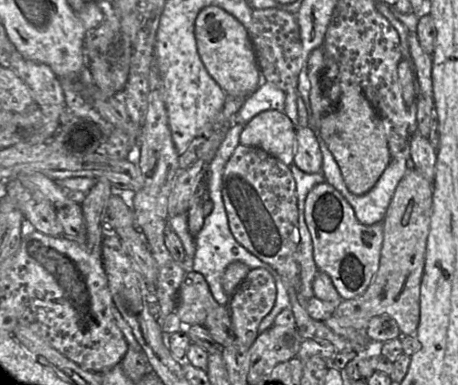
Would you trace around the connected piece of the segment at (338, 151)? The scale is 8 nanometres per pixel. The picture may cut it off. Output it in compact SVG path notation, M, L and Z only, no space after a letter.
M322 47L314 49L307 62L311 84L310 108L321 138L337 162L347 188L355 195L367 193L388 166L391 158L384 124L359 85L347 85L336 108L331 108L322 87L324 52Z

